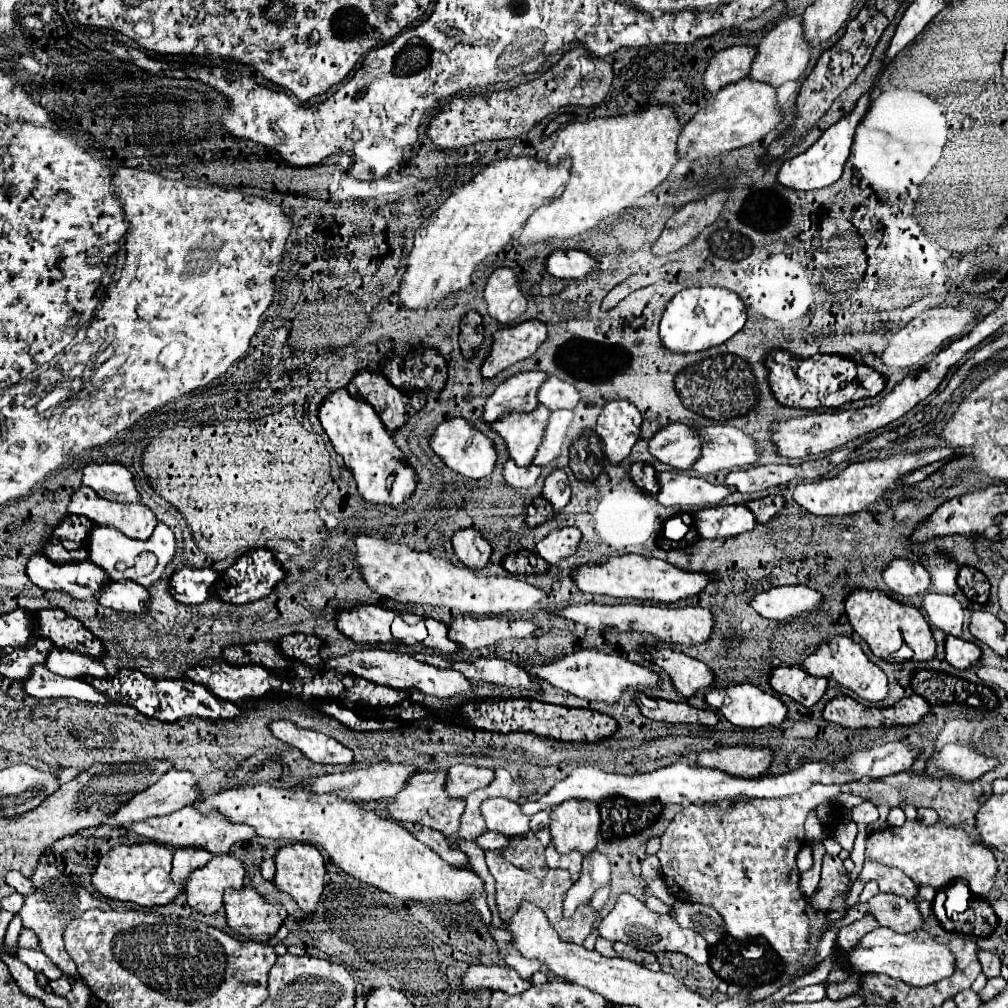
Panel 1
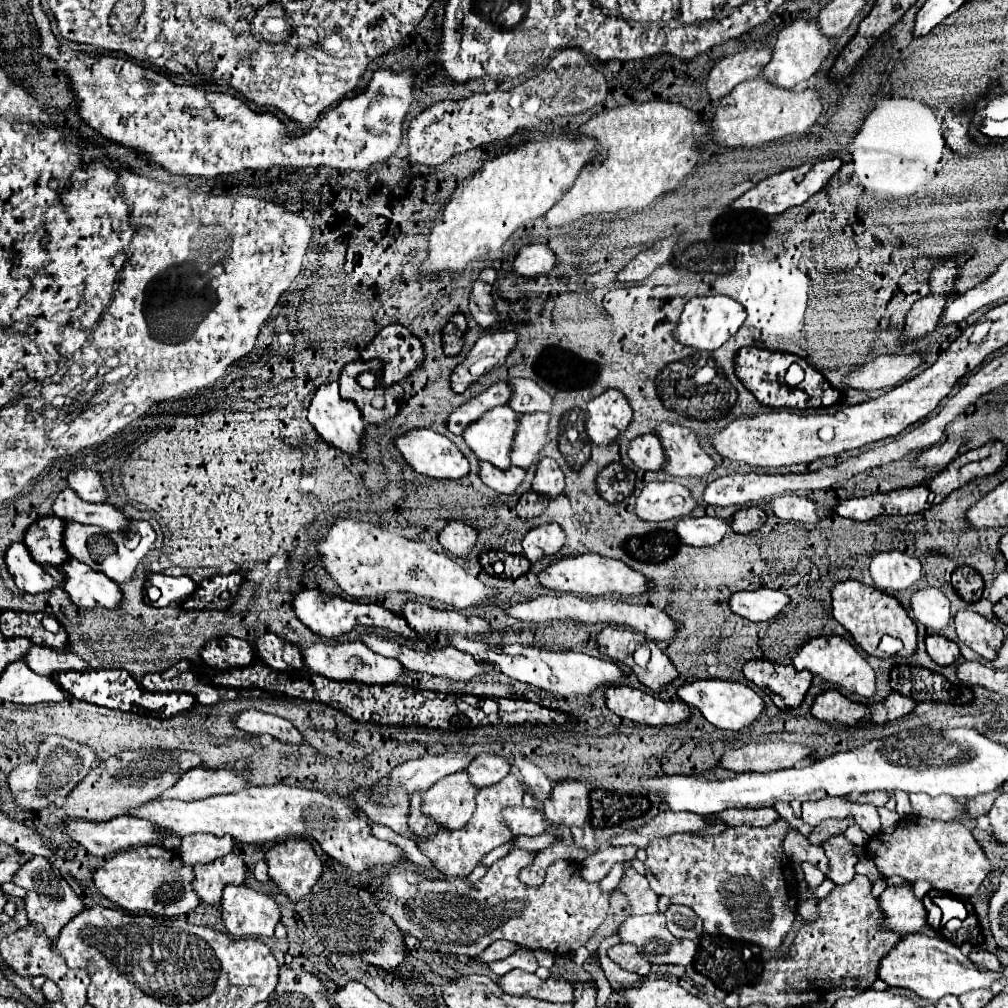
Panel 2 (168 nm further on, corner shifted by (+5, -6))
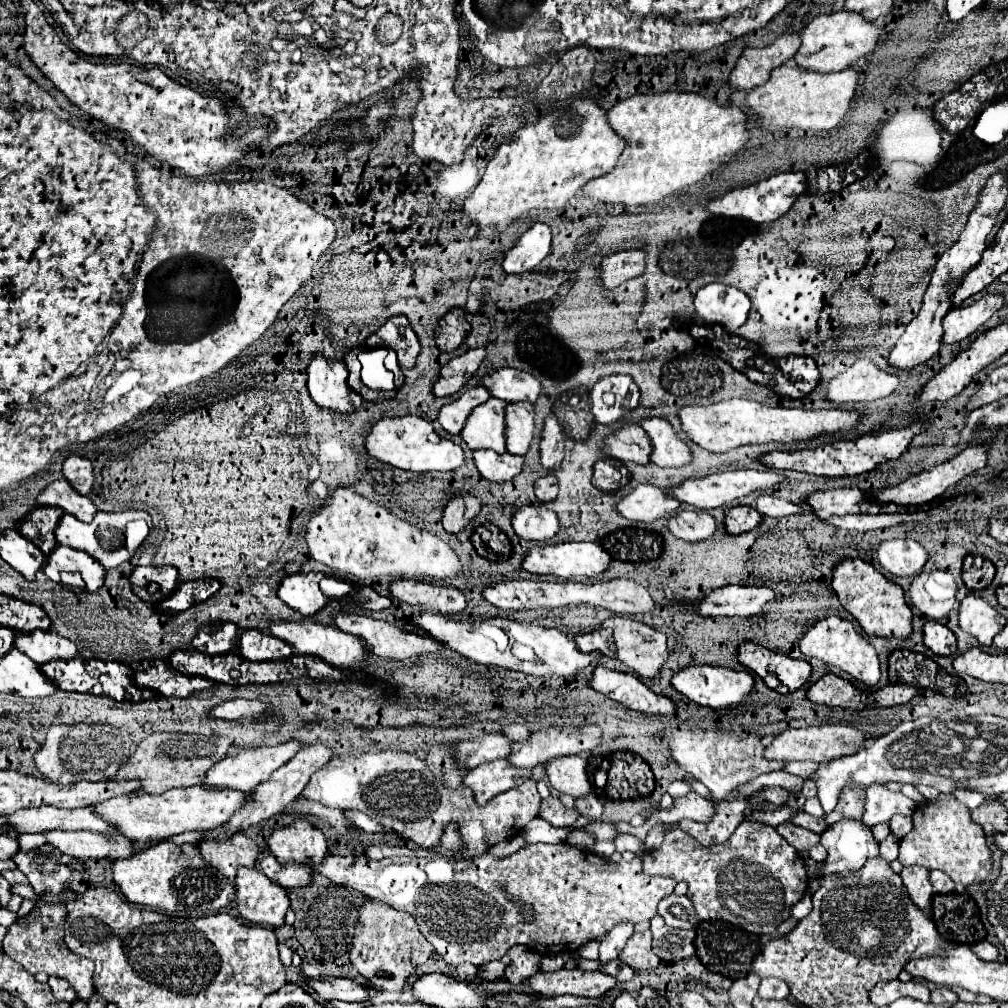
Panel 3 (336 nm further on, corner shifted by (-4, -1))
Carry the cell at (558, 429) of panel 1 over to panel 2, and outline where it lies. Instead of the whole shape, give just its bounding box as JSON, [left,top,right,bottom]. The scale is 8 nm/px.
[510,413,550,469]

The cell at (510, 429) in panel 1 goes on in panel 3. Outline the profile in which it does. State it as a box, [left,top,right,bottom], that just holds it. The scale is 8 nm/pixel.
[461,398,505,452]

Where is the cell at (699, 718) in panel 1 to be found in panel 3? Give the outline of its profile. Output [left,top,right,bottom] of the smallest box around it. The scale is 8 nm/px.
[589,666,677,714]

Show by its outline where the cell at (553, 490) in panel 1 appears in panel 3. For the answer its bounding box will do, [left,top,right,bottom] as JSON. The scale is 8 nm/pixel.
[541,418,563,472]

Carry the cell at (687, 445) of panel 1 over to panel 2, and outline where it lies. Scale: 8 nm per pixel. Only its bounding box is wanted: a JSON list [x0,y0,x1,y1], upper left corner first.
[628,433,664,471]

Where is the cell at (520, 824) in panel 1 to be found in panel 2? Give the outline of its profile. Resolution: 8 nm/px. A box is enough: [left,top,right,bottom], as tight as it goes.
[504,807,548,835]

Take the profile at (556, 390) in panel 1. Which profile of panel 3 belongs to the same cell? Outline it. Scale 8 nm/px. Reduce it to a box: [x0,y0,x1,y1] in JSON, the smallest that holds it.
[479,368,541,402]

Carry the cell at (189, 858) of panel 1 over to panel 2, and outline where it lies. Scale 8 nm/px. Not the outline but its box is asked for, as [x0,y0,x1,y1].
[180,835,234,865]

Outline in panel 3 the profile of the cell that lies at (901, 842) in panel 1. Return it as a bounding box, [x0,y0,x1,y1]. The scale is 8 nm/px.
[899,800,993,890]

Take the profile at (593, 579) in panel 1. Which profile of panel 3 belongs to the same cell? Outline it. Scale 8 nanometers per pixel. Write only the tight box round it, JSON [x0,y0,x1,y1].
[523,542,611,580]

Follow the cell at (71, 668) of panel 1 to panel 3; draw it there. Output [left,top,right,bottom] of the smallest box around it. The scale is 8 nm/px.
[13,630,79,664]

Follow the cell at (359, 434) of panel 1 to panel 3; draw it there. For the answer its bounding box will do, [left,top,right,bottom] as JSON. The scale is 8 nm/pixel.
[307,356,363,414]

